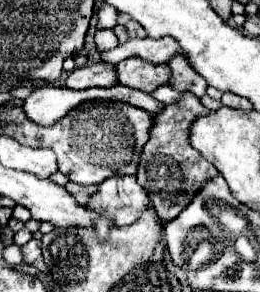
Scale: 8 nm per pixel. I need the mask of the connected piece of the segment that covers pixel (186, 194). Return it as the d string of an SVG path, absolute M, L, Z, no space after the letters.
M183 92L175 104L165 106L159 114L153 116L149 140L143 146L143 156L135 176L137 182L151 194L151 202L163 222L173 220L191 202L201 184L217 174L217 168L213 168L189 144L189 126L201 114L207 114L207 108L199 102L199 98L191 92Z

